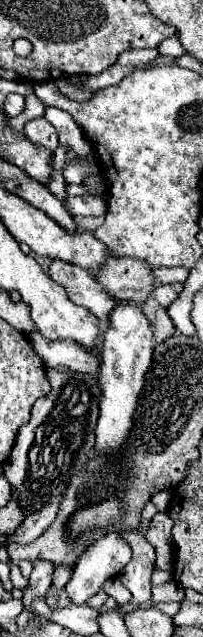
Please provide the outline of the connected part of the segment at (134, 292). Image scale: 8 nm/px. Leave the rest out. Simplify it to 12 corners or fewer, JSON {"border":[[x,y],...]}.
{"border":[[107,259],[95,281],[115,301],[143,303],[155,289],[151,269]]}

